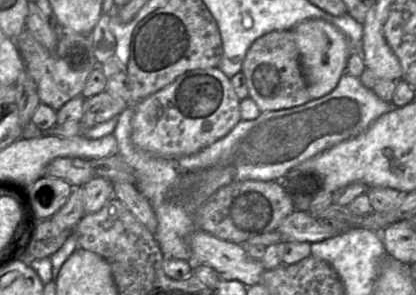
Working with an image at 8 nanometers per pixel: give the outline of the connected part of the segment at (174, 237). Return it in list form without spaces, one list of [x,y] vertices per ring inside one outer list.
[[[345,72],[336,88],[329,94],[289,109],[261,112],[253,120],[241,119],[226,136],[192,155],[164,157],[138,148],[132,141],[134,111],[133,108],[128,107],[120,115],[85,129],[83,134],[89,139],[99,139],[108,134],[114,135],[117,142],[117,153],[124,158],[135,172],[135,186],[149,201],[155,212],[158,225],[154,237],[159,244],[164,259],[181,259],[194,264],[189,246],[189,236],[197,229],[194,214],[220,188],[243,180],[281,181],[302,162],[340,142],[361,135],[381,115],[393,108],[391,102],[381,100],[372,90],[366,88],[359,77],[352,77]]]

